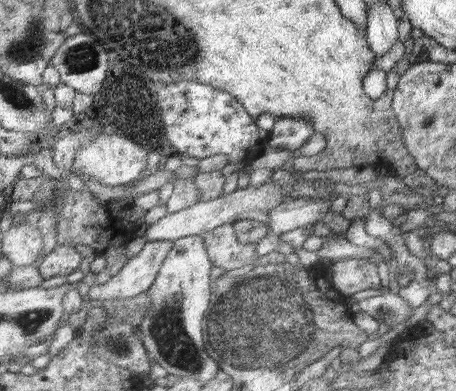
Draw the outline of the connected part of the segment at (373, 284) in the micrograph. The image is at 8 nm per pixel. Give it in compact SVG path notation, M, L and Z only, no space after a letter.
M375 254L369 259L343 259L333 262L334 287L348 297L360 290L368 290L368 288L382 290L382 280L378 274L380 261L380 257Z

